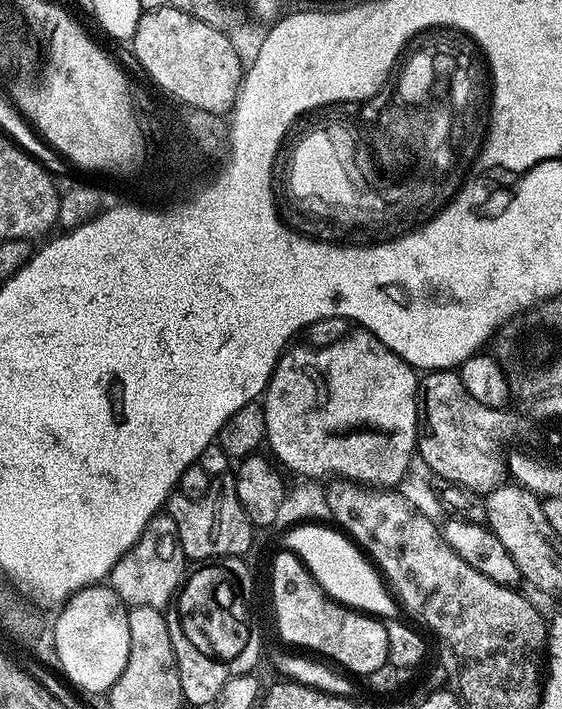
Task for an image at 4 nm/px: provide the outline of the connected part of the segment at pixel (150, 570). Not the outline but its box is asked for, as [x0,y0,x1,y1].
[110,514,186,610]

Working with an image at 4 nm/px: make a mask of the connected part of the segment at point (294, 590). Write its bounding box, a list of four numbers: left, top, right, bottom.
[272,550,388,678]

